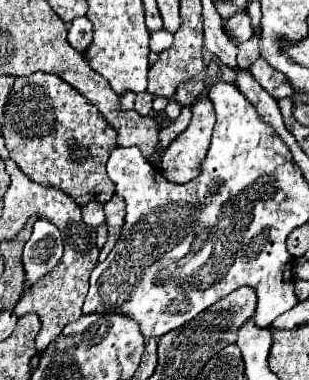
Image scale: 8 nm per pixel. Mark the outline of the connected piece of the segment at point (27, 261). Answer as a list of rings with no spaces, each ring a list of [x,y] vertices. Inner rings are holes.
[[[38,219],[22,253],[22,265],[26,273],[24,289],[30,289],[34,283],[44,279],[57,265],[63,251],[62,235],[58,227],[46,219]]]

